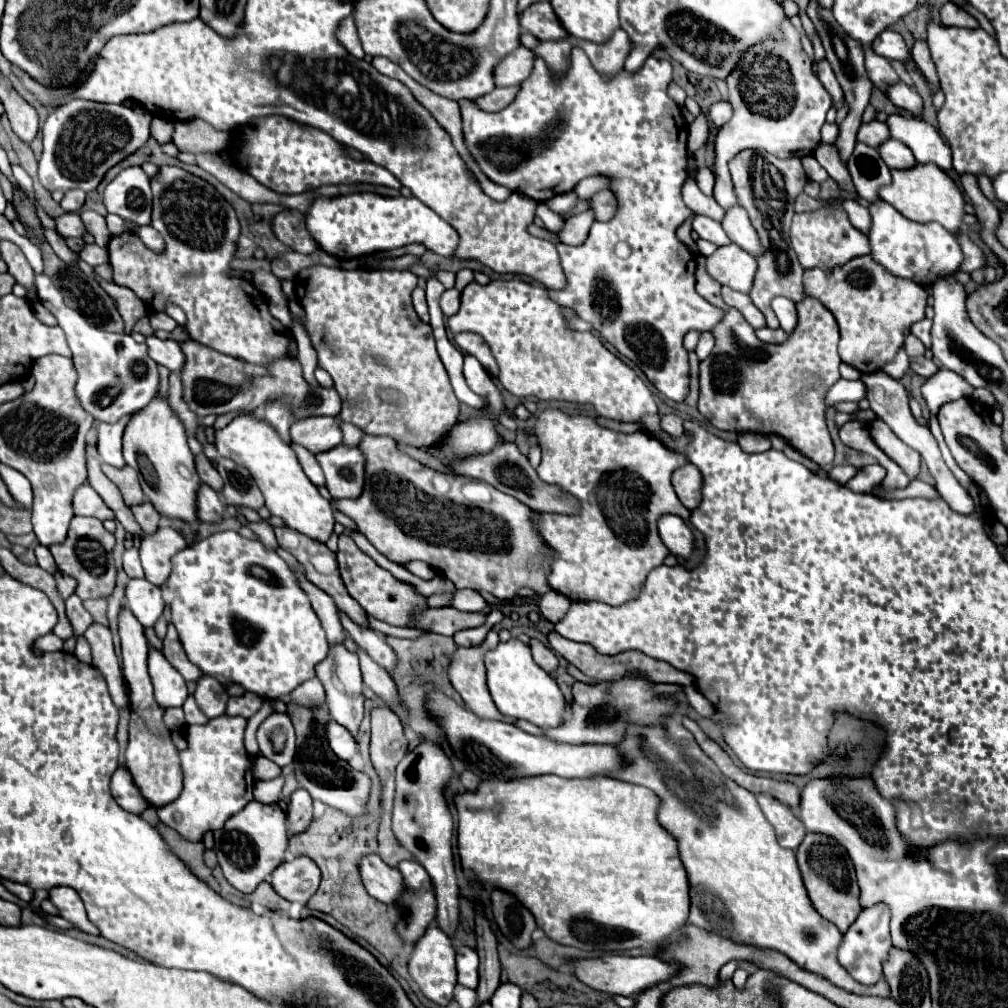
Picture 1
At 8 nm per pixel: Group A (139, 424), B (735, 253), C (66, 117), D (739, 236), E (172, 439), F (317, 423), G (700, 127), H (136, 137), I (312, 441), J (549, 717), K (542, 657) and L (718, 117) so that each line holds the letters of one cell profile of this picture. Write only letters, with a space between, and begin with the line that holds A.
A E
B
C H
D
F I
G
J
K
L

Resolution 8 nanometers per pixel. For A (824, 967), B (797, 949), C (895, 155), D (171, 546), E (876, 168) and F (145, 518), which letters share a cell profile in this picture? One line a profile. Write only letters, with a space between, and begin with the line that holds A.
A B
C
D
E
F

